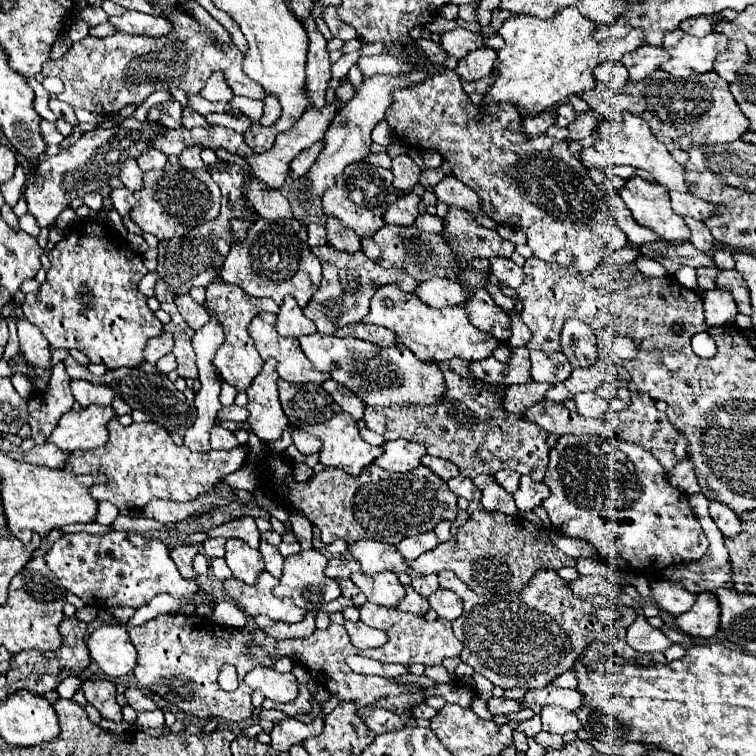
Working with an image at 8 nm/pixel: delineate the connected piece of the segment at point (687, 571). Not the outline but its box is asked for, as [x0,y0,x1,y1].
[663,493,733,593]

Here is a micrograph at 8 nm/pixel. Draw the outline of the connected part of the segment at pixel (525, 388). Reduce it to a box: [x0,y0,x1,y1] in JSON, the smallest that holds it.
[503,381,551,417]

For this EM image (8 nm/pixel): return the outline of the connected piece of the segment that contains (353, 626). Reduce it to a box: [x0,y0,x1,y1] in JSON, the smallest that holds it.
[345,621,387,649]

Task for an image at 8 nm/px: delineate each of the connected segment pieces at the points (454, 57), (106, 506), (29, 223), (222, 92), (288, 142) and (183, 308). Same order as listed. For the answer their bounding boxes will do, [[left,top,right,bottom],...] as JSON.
[[441,27,483,71],[97,501,119,525],[19,213,39,237],[199,73,233,103],[243,97,345,189],[175,295,209,331]]

